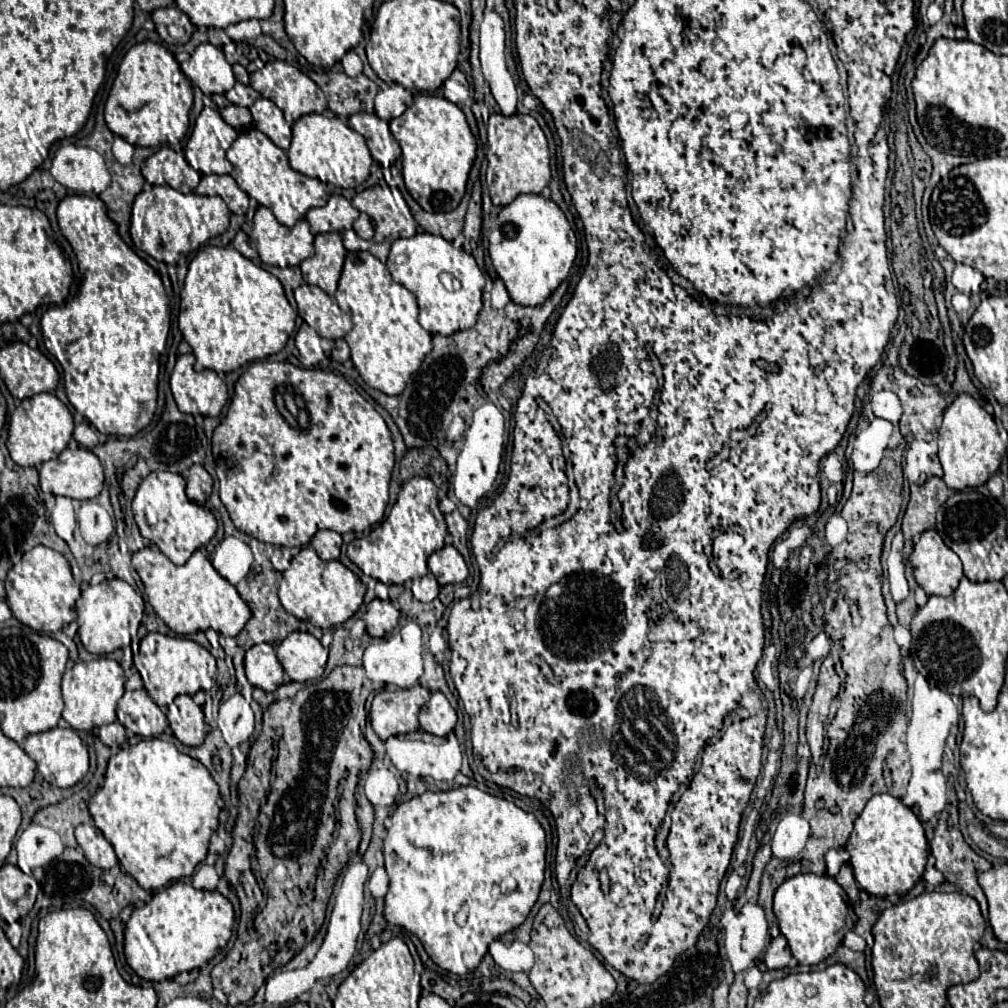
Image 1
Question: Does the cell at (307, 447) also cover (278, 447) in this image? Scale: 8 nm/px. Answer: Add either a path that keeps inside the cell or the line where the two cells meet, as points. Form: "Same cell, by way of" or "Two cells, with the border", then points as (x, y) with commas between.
Same cell, by way of (287, 443)

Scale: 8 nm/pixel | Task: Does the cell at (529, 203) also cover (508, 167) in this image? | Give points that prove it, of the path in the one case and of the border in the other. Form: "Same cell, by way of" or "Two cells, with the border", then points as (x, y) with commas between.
Two cells, with the border (499, 209), (506, 206), (506, 204), (510, 204), (520, 194), (541, 194)

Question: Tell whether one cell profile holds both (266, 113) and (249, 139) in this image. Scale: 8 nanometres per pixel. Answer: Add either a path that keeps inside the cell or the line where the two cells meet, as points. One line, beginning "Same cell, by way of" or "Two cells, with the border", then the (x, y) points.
Two cells, with the border (253, 127), (264, 132), (276, 146), (287, 151)

